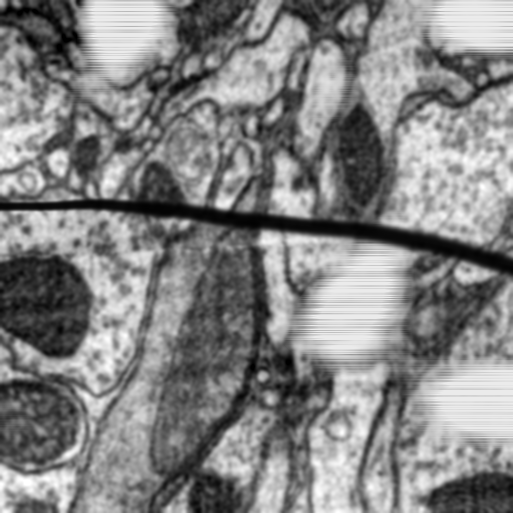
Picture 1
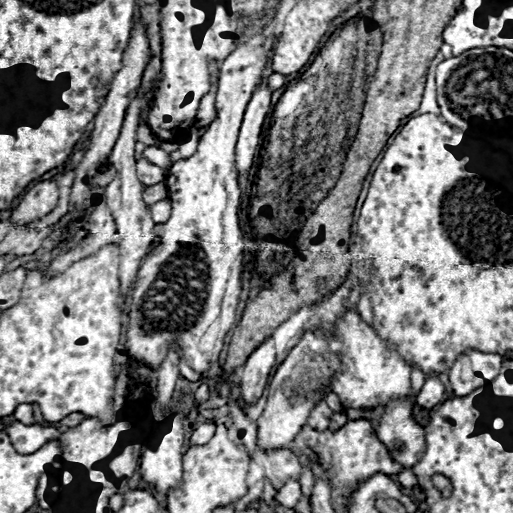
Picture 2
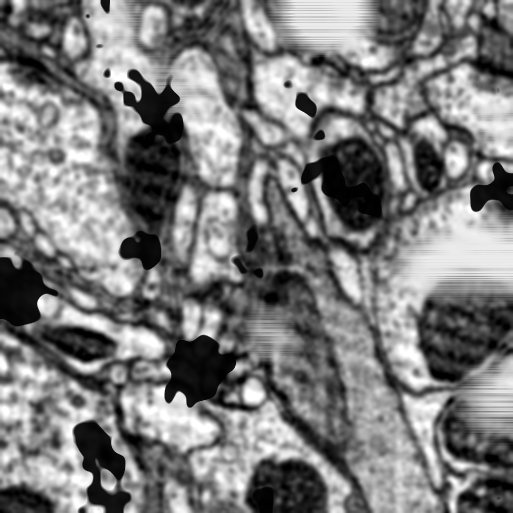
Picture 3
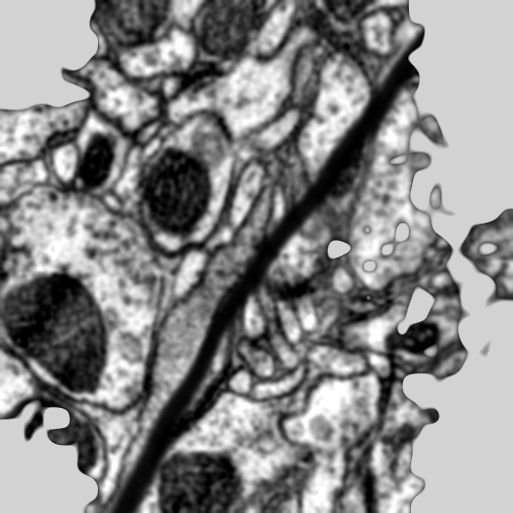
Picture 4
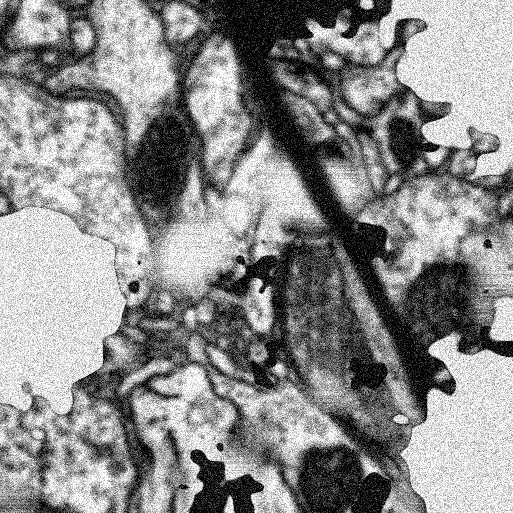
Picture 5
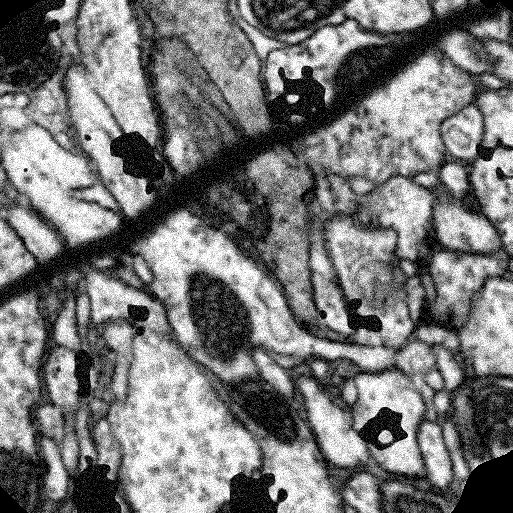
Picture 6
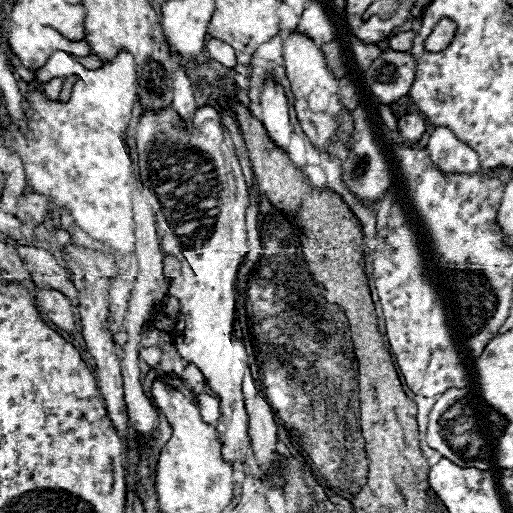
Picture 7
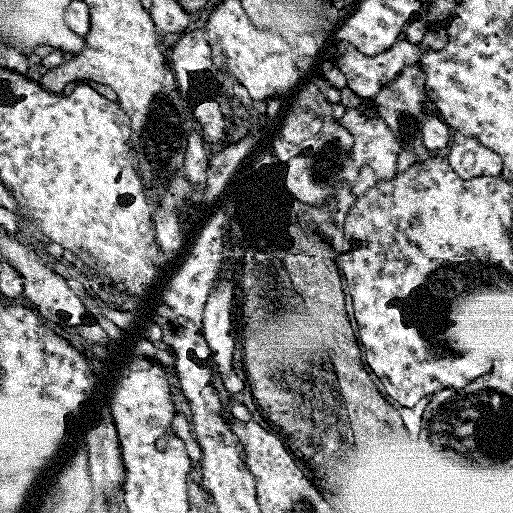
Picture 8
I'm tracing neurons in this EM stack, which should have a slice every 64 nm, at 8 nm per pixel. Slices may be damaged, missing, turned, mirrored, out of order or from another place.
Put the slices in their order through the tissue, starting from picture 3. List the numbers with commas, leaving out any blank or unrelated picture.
3, 4, 5, 1, 8, 6, 2, 7

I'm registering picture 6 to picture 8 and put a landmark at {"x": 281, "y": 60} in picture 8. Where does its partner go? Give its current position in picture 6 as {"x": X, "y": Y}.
{"x": 404, "y": 381}

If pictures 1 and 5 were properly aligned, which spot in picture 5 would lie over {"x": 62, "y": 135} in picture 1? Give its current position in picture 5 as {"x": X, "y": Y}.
{"x": 431, "y": 113}

